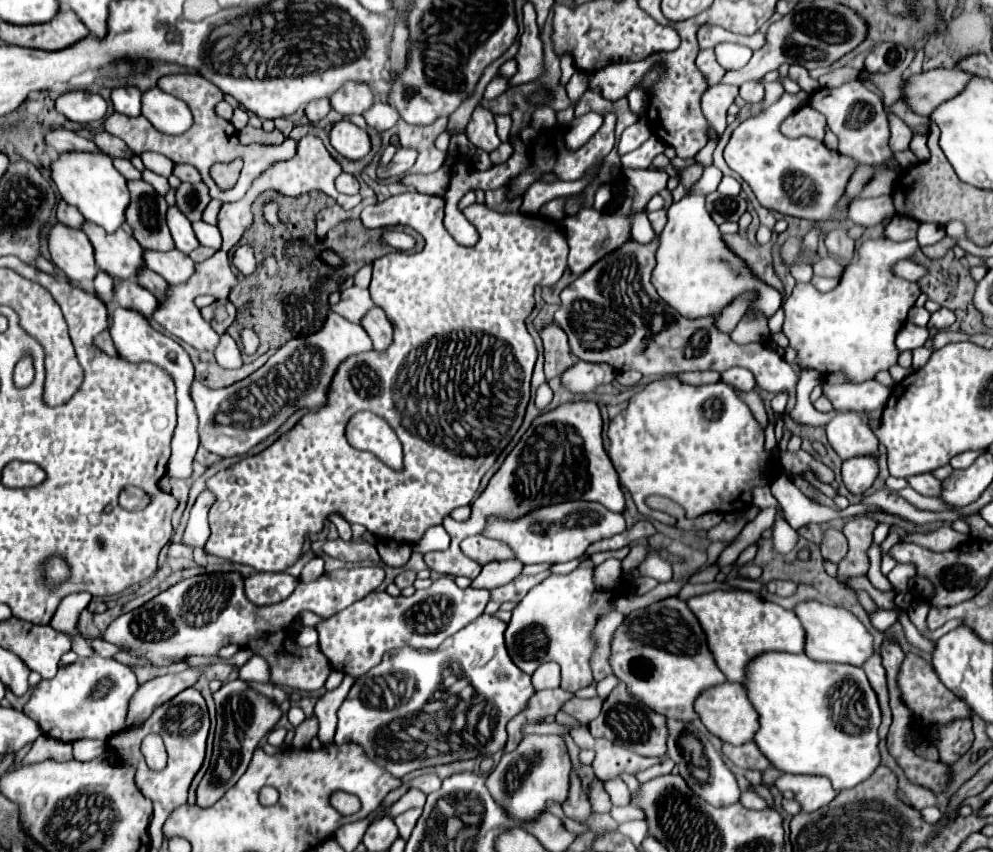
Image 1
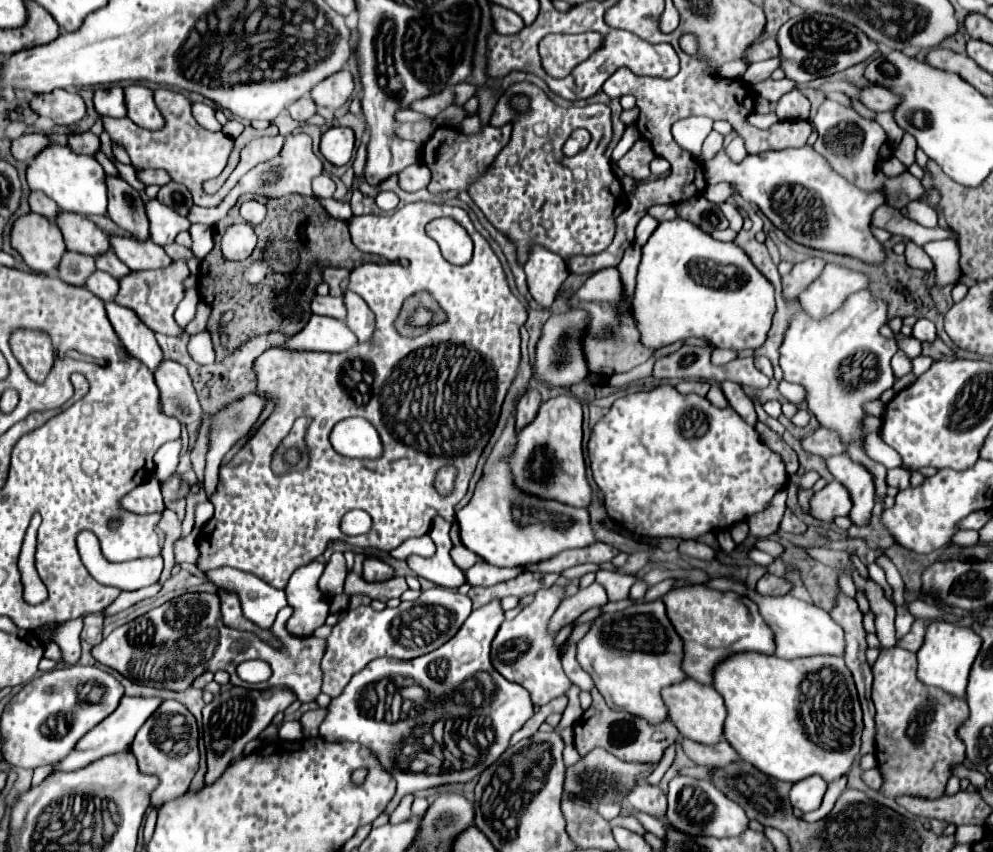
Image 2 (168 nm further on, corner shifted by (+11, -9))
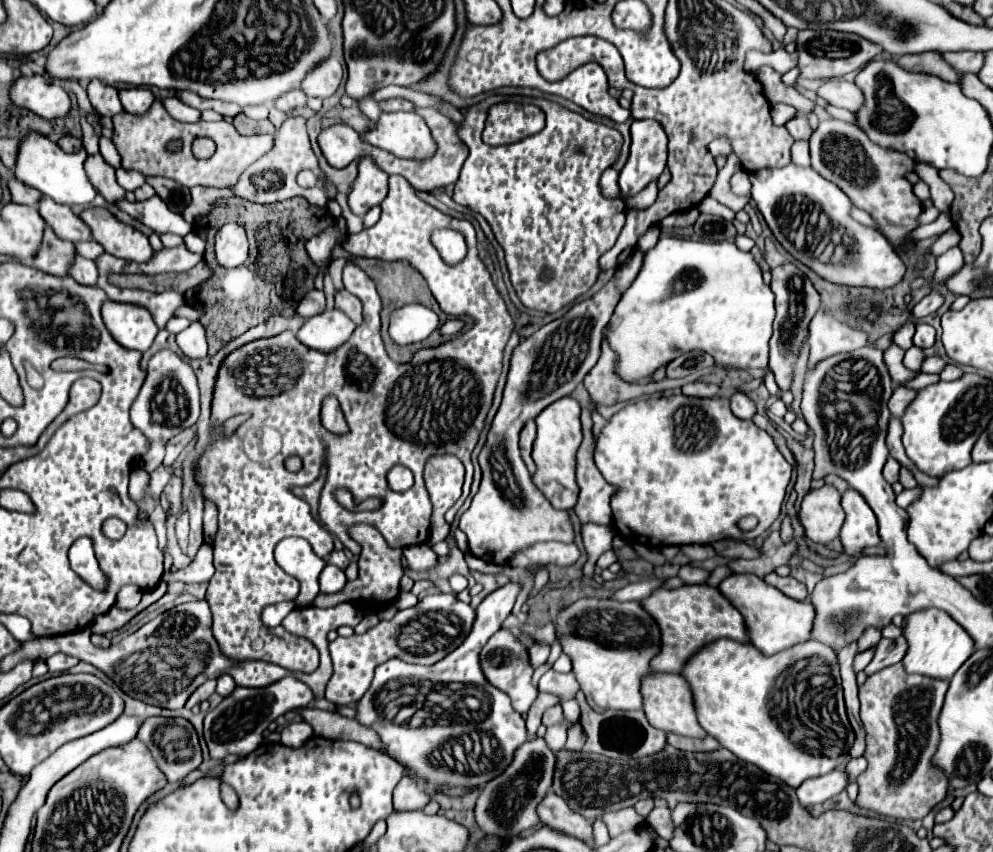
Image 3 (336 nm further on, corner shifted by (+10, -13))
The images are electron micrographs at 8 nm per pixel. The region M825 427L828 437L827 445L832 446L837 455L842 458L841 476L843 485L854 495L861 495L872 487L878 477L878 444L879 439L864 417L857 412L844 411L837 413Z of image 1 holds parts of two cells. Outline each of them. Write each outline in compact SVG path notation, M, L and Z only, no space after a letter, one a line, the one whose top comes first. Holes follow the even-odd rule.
M857 412L837 413L825 427L828 437L827 445L832 446L837 455L845 459L859 455L879 455L879 439L864 417Z
M859 455L845 459L841 465L839 479L854 495L861 495L872 487L878 477L878 458L874 455Z

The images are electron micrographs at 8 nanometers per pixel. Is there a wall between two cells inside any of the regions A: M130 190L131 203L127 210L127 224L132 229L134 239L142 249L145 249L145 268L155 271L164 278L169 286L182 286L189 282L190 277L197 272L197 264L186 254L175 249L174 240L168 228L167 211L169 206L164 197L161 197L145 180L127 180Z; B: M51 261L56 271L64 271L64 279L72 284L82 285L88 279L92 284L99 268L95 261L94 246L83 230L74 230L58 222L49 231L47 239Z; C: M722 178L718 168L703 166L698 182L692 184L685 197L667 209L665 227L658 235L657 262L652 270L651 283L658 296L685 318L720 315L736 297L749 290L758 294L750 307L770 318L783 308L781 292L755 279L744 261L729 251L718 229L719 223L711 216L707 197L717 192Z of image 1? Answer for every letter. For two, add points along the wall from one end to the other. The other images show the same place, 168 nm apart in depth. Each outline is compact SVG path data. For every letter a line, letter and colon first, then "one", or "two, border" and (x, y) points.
A: two, border (175, 249), (168, 251), (145, 250)
B: one
C: one

